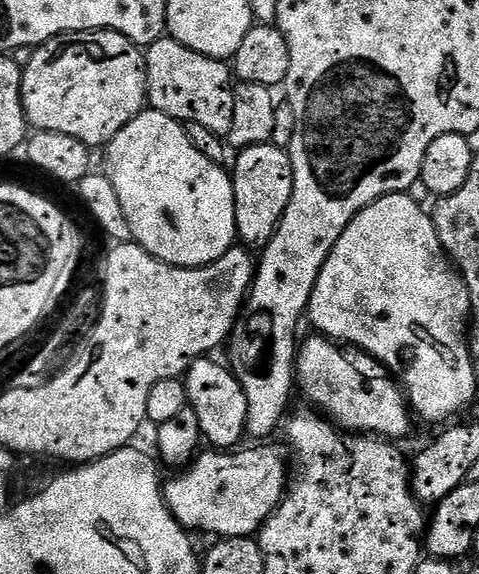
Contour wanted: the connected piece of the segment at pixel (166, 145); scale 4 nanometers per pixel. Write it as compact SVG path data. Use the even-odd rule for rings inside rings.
M148 107L106 146L106 175L118 191L132 241L168 265L193 269L222 259L237 244L234 187L229 170L216 165L186 135L184 125Z

